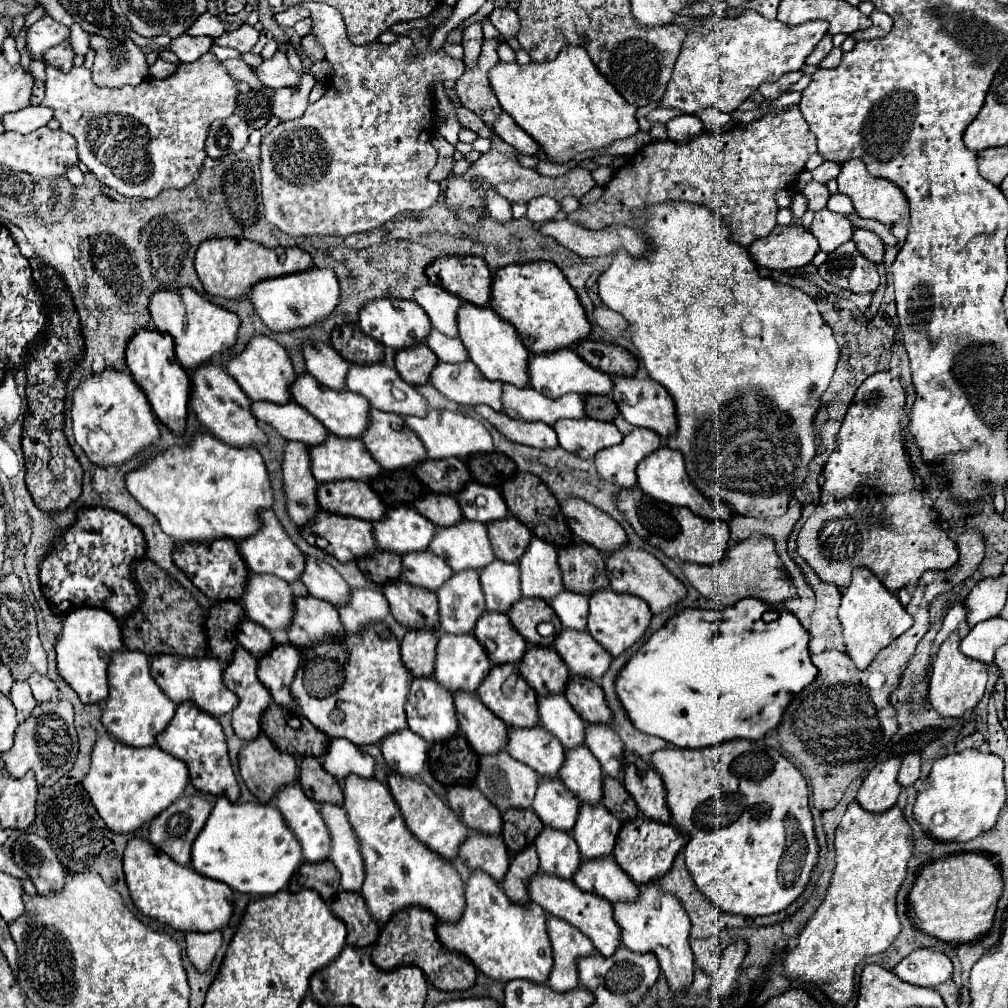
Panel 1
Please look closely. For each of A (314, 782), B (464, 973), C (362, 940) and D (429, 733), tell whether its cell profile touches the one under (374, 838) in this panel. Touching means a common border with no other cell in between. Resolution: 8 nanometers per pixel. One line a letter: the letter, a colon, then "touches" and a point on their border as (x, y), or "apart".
A: touches (342, 793)
B: touches (412, 906)
C: touches (368, 909)
D: apart

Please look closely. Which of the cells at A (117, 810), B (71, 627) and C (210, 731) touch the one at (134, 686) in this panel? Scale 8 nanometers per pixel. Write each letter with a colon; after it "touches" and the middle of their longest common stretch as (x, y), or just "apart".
A: touches (127, 744)
B: touches (107, 674)
C: touches (166, 725)

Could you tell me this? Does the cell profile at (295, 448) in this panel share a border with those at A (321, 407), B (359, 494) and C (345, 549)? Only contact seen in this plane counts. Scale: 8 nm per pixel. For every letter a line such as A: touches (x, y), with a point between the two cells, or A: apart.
A: apart
B: touches (316, 496)
C: touches (311, 520)

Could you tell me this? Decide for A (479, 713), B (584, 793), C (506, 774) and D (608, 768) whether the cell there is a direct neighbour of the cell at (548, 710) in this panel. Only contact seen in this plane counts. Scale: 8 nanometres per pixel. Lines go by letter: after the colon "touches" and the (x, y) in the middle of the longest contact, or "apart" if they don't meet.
A: apart
B: touches (575, 746)
C: apart
D: touches (584, 733)

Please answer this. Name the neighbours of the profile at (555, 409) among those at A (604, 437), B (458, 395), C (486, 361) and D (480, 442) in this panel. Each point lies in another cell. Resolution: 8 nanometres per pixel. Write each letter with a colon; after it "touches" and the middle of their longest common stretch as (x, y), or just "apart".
A: touches (568, 418)
B: touches (500, 397)
C: touches (514, 384)
D: apart

